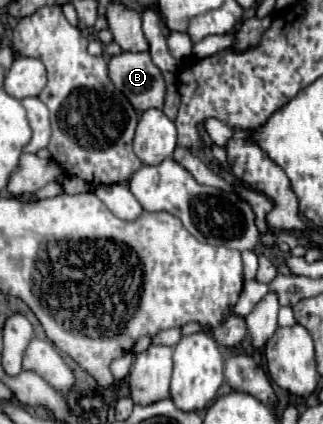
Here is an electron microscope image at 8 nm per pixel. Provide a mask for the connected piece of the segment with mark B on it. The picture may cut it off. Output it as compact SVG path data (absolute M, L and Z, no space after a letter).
M122 52L108 62L110 80L134 104L134 110L162 108L166 84L148 52Z

